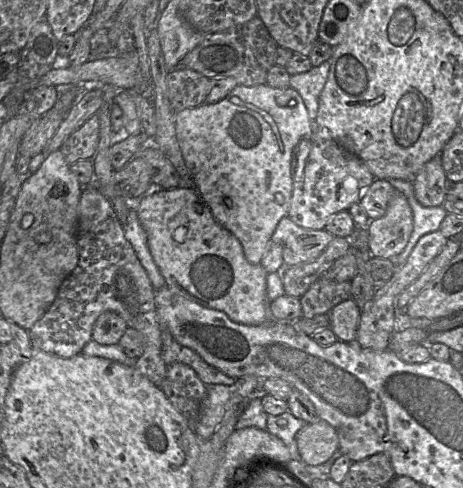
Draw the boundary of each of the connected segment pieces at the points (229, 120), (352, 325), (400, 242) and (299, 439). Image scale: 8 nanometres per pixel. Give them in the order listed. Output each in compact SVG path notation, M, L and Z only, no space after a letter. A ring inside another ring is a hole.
M266 84L255 85L251 87L237 85L225 98L212 104L203 103L193 108L186 108L175 113L176 137L181 149L185 165L190 175L190 184L193 186L204 203L209 207L215 220L225 229L230 231L241 243L246 260L253 264L260 264L270 243L271 237L278 226L280 220L288 215L290 201L292 196L292 152L294 147L303 138L309 137L314 133L314 122L310 120L307 109L302 98L291 87L272 88ZM285 94L292 97L287 106L278 106L276 98Z
M353 298L347 299L333 307L328 314L329 328L339 341L355 341L359 325L361 309Z
M394 191L386 213L368 224L372 257L395 259L404 251L413 231L413 212L407 198Z
M323 419L302 427L296 434L296 443L301 461L310 466L326 463L339 450L337 431Z

